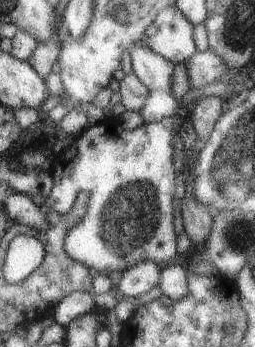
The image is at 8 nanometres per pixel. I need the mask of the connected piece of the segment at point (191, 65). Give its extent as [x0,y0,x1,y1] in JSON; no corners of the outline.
[185,50,227,89]

